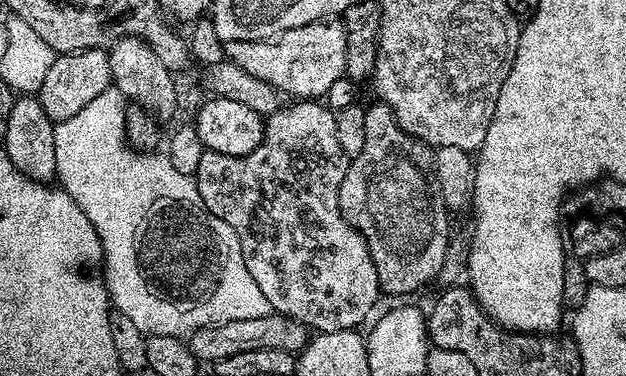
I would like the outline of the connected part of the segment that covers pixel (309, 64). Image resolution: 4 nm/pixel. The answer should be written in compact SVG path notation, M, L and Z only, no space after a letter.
M338 22L305 24L282 32L272 40L227 40L224 48L225 59L290 98L325 97L328 86L346 71L346 31Z

